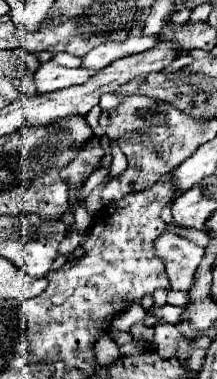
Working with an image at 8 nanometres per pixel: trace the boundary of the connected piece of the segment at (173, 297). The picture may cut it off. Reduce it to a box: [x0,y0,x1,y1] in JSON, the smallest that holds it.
[168,290,192,310]

